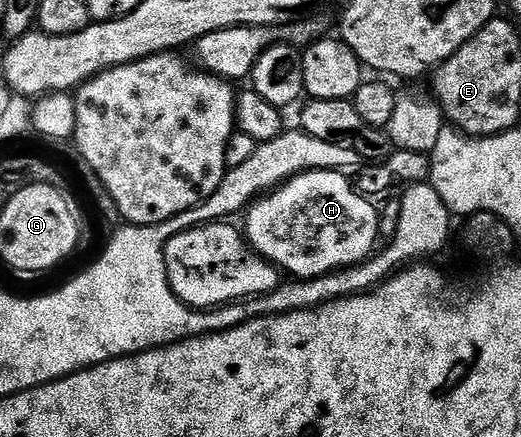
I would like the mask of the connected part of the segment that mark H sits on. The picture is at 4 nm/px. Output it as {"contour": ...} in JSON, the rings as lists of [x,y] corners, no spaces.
{"contour":[[[337,169],[303,172],[294,176],[282,192],[253,207],[249,224],[251,240],[262,253],[281,261],[287,275],[310,279],[326,276],[344,268],[357,267],[373,255],[374,246],[380,240],[381,213],[377,205],[374,206],[371,199],[358,192],[345,176]]]}

